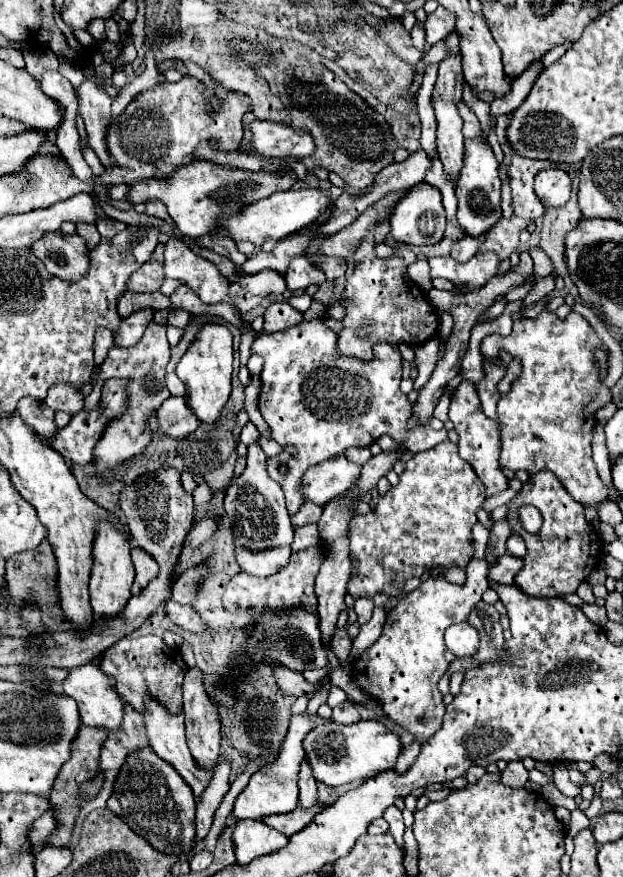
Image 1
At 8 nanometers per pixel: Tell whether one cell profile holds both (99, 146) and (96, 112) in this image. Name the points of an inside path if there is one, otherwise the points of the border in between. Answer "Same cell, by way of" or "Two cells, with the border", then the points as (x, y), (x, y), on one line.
Same cell, by way of (97, 129)

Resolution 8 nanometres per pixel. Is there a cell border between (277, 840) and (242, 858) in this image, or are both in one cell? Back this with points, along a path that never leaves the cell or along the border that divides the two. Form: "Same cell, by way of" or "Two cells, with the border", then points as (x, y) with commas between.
Same cell, by way of (259, 842)

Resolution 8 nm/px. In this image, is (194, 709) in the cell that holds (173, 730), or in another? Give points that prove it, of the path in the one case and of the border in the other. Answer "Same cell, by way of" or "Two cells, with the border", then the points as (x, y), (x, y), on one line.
Two cells, with the border (182, 713), (184, 713), (186, 741), (189, 745), (193, 758), (195, 758), (195, 760), (199, 763), (199, 766), (202, 766), (207, 770), (214, 770)

